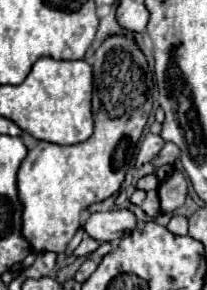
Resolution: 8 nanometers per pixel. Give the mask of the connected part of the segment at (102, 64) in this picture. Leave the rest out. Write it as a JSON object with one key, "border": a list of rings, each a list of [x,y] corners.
{"border":[[[107,38],[95,52],[93,76],[93,136],[73,146],[39,142],[29,150],[18,170],[17,190],[23,206],[21,236],[33,252],[65,252],[81,228],[81,212],[121,188],[127,164],[135,154],[135,146],[151,114],[153,80],[147,60],[133,38]]]}

